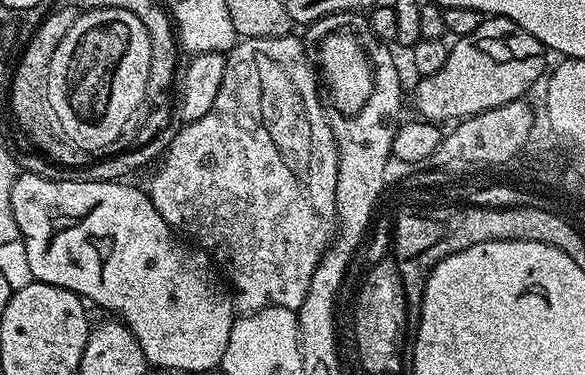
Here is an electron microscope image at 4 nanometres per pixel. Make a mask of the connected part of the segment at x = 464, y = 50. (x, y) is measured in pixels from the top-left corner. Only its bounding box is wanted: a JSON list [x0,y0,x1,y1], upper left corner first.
[415,16,547,122]

